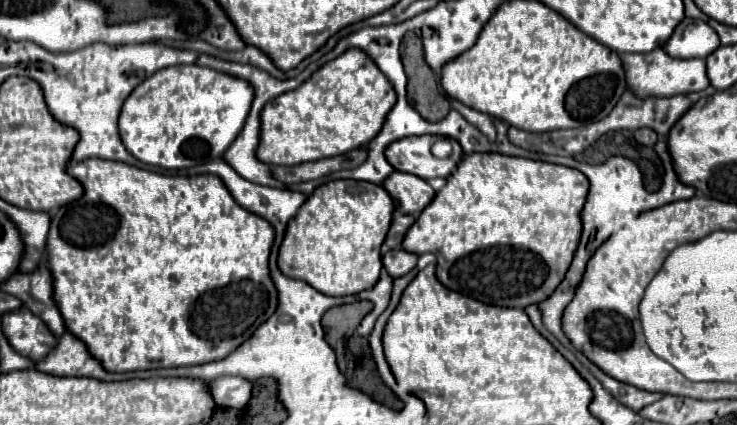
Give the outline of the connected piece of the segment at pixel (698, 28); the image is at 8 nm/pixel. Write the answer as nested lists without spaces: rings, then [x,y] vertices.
[[[683,18],[663,50],[673,58],[707,58],[719,46],[717,32],[703,20]]]

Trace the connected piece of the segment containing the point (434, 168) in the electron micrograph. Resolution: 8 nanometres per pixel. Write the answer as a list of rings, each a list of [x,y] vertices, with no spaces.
[[[409,136],[403,140],[395,140],[387,146],[385,158],[395,170],[415,174],[423,180],[437,176],[447,178],[461,160],[463,150],[453,140],[453,154],[449,158],[435,158],[431,154],[431,146],[435,140],[439,140],[439,136]]]

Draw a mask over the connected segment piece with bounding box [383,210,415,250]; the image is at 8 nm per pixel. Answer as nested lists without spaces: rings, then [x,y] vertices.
[[[399,210],[393,212],[393,222],[391,222],[391,228],[387,232],[387,238],[383,242],[383,250],[391,250],[391,248],[397,248],[405,236],[405,232],[409,230],[409,226],[413,224],[413,216],[409,214],[399,214]]]

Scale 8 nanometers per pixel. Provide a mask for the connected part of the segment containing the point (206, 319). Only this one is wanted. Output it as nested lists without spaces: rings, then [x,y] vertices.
[[[89,158],[67,166],[67,172],[83,186],[83,196],[71,204],[57,208],[51,214],[51,226],[47,234],[47,262],[53,276],[53,300],[61,312],[67,332],[79,338],[89,354],[101,362],[107,372],[133,372],[153,368],[179,368],[205,364],[229,356],[239,344],[243,344],[277,308],[277,290],[269,278],[269,252],[273,244],[273,228],[261,216],[247,212],[231,198],[225,184],[211,176],[163,176],[157,172],[141,170],[123,162],[105,162]]]

